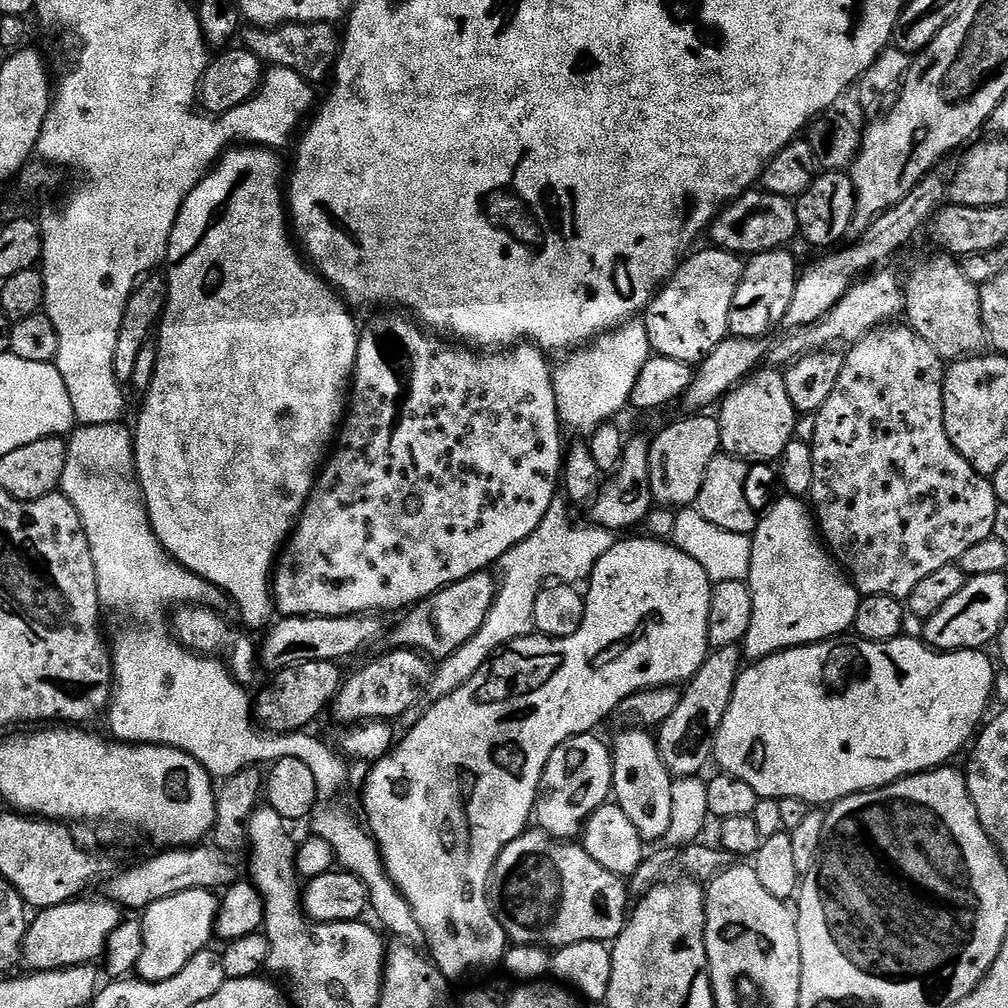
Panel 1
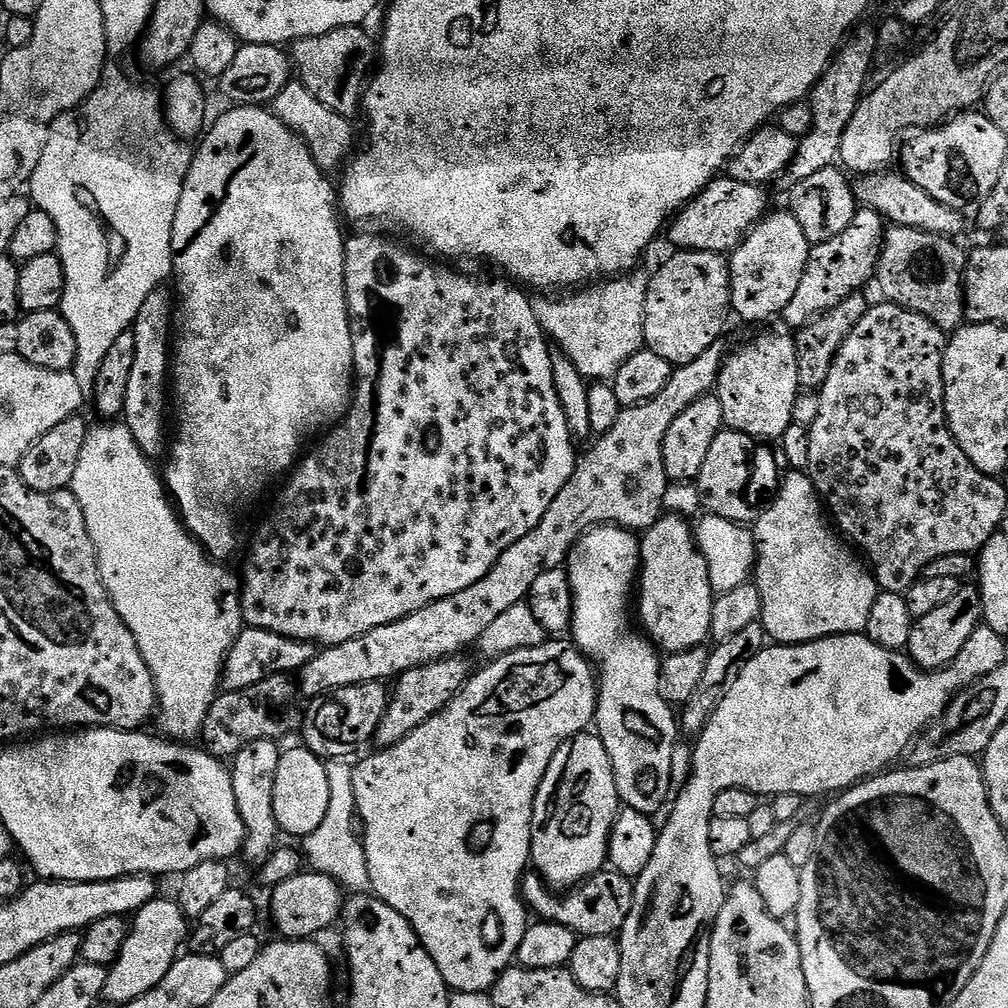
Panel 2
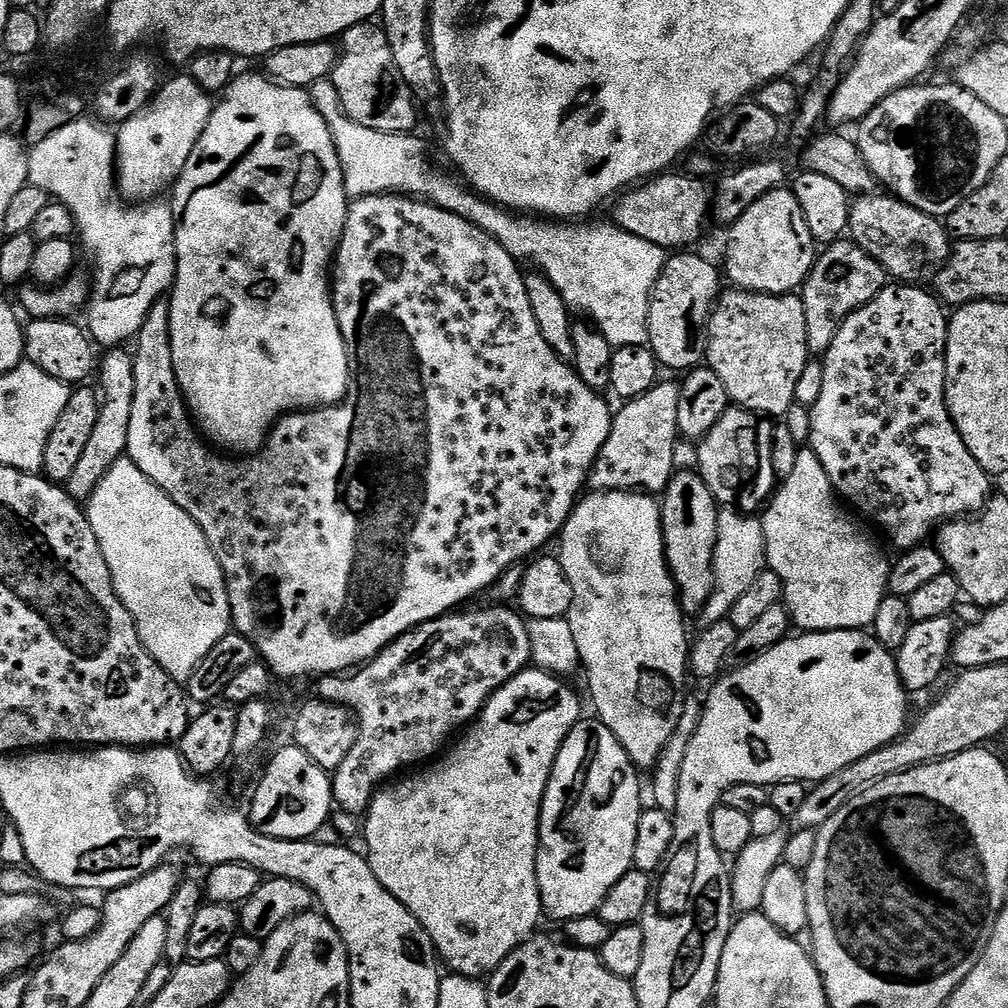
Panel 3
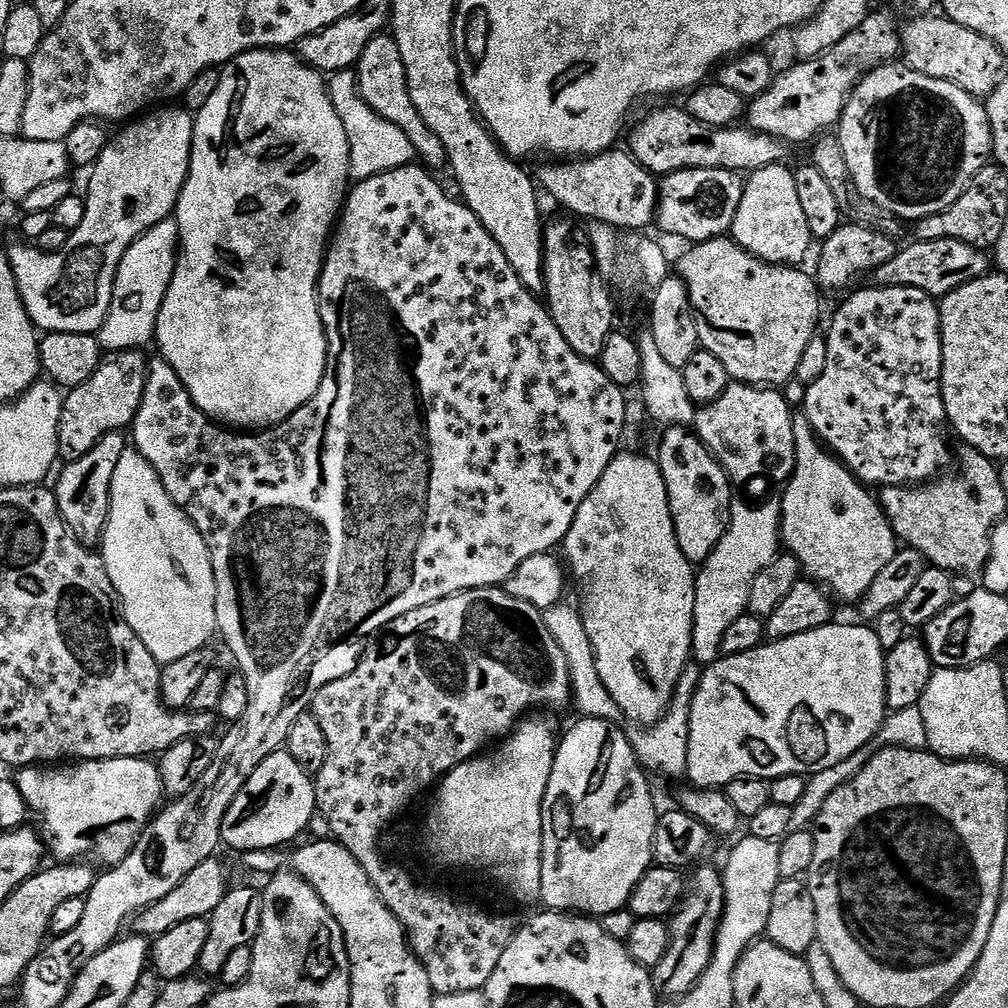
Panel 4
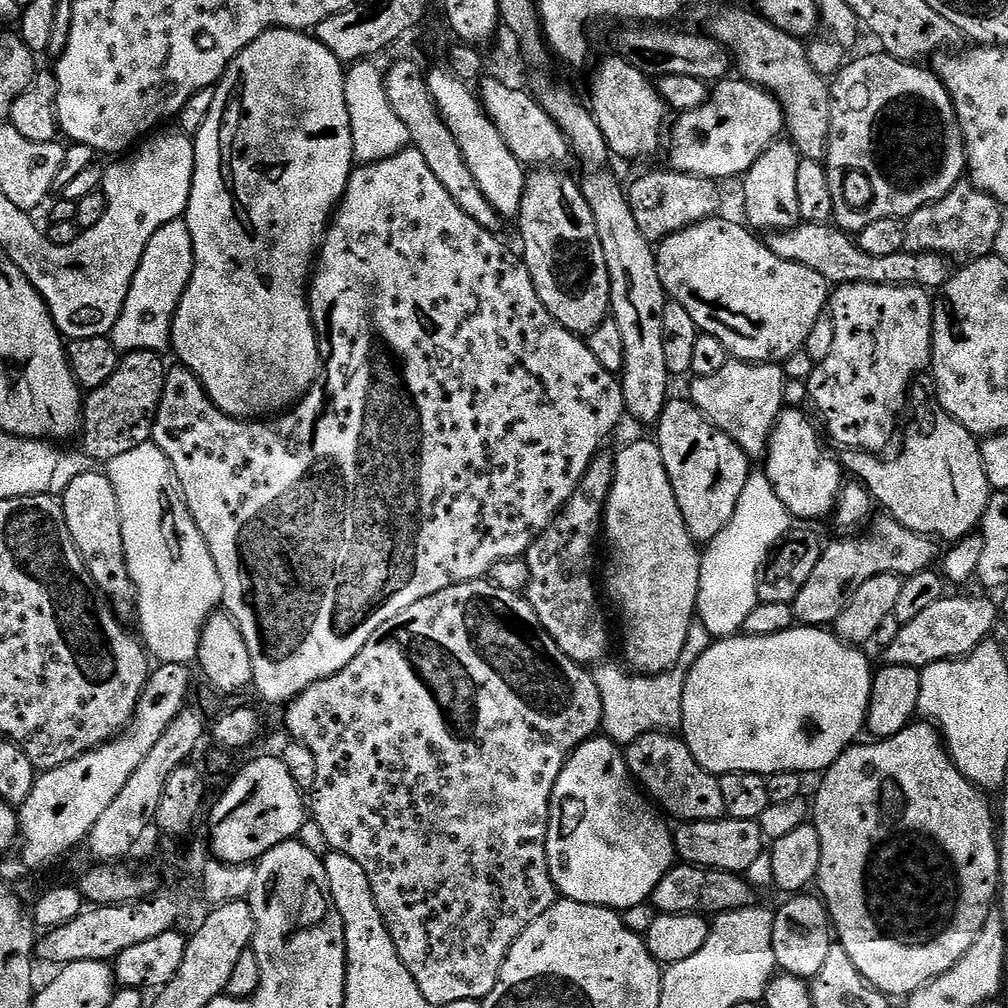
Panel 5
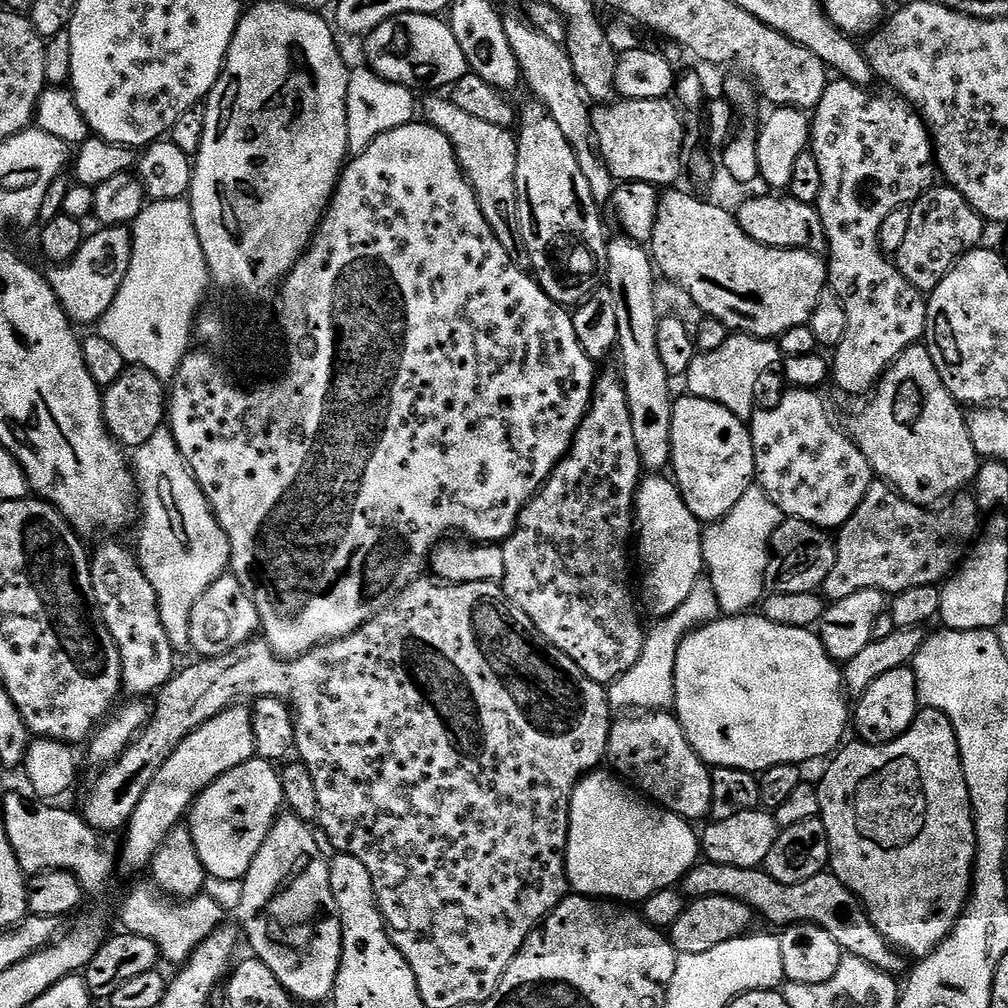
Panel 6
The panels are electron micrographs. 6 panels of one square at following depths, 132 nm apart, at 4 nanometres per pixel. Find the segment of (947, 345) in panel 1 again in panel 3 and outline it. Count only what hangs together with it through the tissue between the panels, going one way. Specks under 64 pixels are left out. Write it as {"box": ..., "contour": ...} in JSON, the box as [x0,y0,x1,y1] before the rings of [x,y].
{"box":[847,194,950,282],"contour":[[[891,194],[858,196],[851,201],[847,235],[866,254],[876,259],[896,282],[920,282],[924,271],[935,269],[950,255],[947,227],[937,217],[926,214]]]}

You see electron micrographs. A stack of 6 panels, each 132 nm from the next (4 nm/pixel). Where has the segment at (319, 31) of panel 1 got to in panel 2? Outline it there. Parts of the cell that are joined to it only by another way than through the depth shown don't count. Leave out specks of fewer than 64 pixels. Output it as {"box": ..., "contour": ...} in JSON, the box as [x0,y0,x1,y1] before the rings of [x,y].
{"box":[290,26,378,118],"contour":[[[346,26],[330,30],[326,34],[318,34],[314,38],[294,40],[290,45],[290,59],[298,80],[318,102],[345,118],[352,118],[355,112],[357,115],[361,111],[366,77],[378,60],[377,41],[364,30],[360,26]]]}

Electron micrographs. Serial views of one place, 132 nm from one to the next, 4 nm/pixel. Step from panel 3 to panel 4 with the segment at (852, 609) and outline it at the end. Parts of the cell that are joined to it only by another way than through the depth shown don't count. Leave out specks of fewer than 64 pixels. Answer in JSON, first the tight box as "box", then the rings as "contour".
{"box":[780,414,898,601],"contour":[[[802,414],[792,417],[794,442],[796,443],[796,468],[787,477],[788,485],[780,502],[780,539],[783,547],[798,558],[803,575],[815,580],[833,597],[841,596],[844,600],[859,601],[870,590],[874,578],[888,565],[898,551],[896,532],[888,521],[888,516],[880,507],[879,499],[871,496],[869,489],[859,480],[845,464],[818,439],[816,431]]]}

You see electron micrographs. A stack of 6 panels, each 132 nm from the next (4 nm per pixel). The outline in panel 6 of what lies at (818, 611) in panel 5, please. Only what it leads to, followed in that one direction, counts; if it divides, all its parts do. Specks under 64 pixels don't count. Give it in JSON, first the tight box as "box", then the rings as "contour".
{"box":[822,479,982,601],"contour":[[[873,479],[870,490],[866,490],[866,498],[860,503],[860,508],[854,510],[851,518],[835,533],[836,565],[826,578],[822,589],[823,595],[829,601],[834,601],[846,598],[850,594],[858,594],[858,590],[878,590],[885,594],[895,594],[918,586],[939,585],[948,580],[968,556],[981,531],[982,511],[975,495],[972,494],[957,495],[944,507],[933,510],[928,506],[911,504],[899,492],[890,490],[889,485],[883,480]]]}

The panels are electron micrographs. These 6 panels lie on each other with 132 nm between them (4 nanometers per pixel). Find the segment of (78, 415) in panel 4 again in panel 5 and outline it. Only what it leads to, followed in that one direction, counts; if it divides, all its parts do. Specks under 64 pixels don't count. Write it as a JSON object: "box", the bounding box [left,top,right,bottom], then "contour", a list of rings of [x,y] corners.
{"box":[78,352,166,462],"contour":[[[125,352],[120,357],[120,364],[110,374],[110,379],[102,382],[102,386],[91,389],[82,400],[82,419],[78,441],[84,447],[84,452],[92,460],[107,462],[120,457],[135,448],[149,443],[152,439],[154,422],[158,414],[158,406],[162,402],[164,377],[166,375],[165,357],[158,352]]]}

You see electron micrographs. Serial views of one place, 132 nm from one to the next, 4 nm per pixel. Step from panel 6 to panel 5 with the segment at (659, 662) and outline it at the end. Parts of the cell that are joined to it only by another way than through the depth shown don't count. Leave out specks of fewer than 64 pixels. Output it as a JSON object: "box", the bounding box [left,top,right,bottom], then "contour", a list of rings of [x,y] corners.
{"box":[594,622,714,746],"contour":[[[693,622],[686,638],[686,646],[682,646],[682,658],[678,658],[674,667],[655,674],[637,674],[627,667],[619,668],[616,664],[608,664],[609,662],[597,663],[594,675],[598,694],[602,694],[603,735],[618,745],[627,746],[647,732],[679,733],[684,726],[682,694],[686,690],[686,678],[694,662],[698,662],[698,658],[706,654],[713,640],[714,637],[704,624]]]}

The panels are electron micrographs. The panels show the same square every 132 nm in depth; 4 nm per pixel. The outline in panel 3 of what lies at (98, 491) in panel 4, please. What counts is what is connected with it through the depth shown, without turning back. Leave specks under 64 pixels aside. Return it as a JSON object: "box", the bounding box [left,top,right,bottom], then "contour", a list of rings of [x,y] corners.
{"box":[66,346,134,502],"contour":[[[112,346],[108,352],[99,357],[98,376],[100,372],[100,413],[96,416],[94,431],[90,434],[90,442],[86,442],[86,450],[78,458],[78,466],[74,466],[74,474],[70,474],[66,490],[77,502],[86,502],[94,494],[94,490],[102,482],[108,469],[118,462],[128,451],[128,427],[130,414],[134,410],[134,356],[127,347]]]}

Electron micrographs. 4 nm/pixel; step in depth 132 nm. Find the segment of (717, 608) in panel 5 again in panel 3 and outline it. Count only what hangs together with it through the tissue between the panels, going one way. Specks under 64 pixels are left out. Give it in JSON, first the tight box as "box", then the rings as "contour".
{"box":[698,506,765,625],"contour":[[[732,506],[725,507],[718,514],[718,532],[714,546],[714,566],[712,567],[712,593],[704,609],[698,613],[701,625],[727,620],[734,602],[750,588],[750,582],[765,571],[764,525],[752,516],[743,516]]]}

